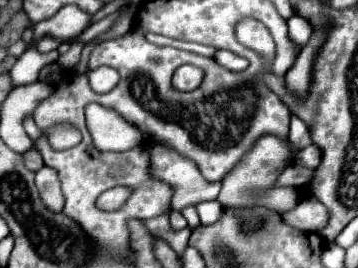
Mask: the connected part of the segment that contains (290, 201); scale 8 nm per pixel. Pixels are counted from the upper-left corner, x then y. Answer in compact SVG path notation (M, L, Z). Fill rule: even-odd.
M263 135L253 145L253 149L233 167L231 173L225 175L221 193L217 201L223 207L266 207L273 211L289 211L295 209L301 201L300 193L295 187L278 187L275 179L289 167L295 159L297 149L291 141L281 141L281 137Z

